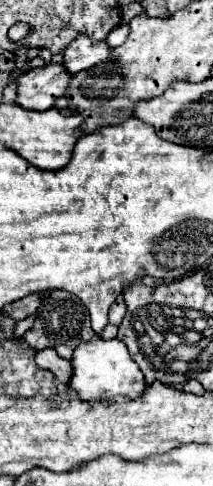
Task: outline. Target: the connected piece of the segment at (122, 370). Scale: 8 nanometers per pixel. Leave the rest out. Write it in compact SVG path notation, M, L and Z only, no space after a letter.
M92 339L88 343L78 345L78 349L74 349L72 365L74 365L74 381L70 381L70 387L78 391L78 395L86 401L92 401L92 399L106 401L120 395L128 399L136 399L146 389L142 371L132 361L126 345L120 339L112 339L112 341Z

